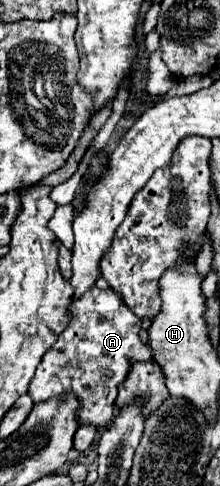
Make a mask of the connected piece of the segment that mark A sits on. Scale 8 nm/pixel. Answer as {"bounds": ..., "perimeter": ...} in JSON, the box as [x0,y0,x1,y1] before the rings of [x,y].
{"bounds":[28,288,156,430],"perimeter":[[[112,288],[88,290],[78,302],[74,302],[70,312],[72,320],[68,328],[44,354],[30,382],[28,394],[40,404],[70,392],[80,400],[78,424],[100,430],[112,422],[112,404],[118,396],[118,386],[128,378],[132,362],[156,362],[154,350],[140,342],[140,320]]]}

